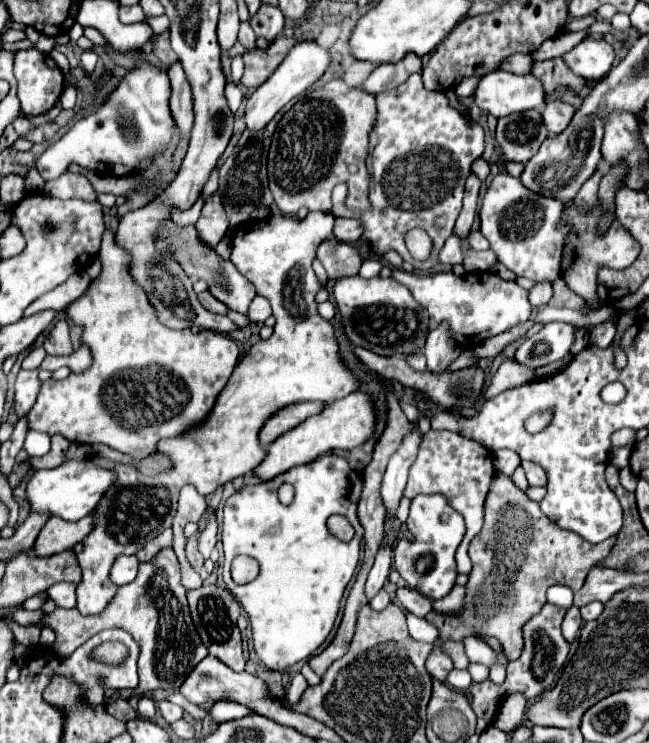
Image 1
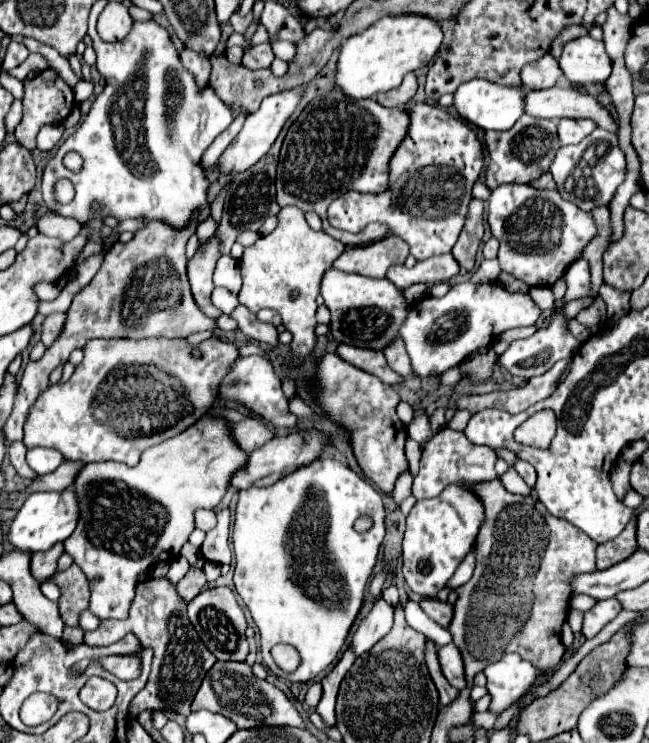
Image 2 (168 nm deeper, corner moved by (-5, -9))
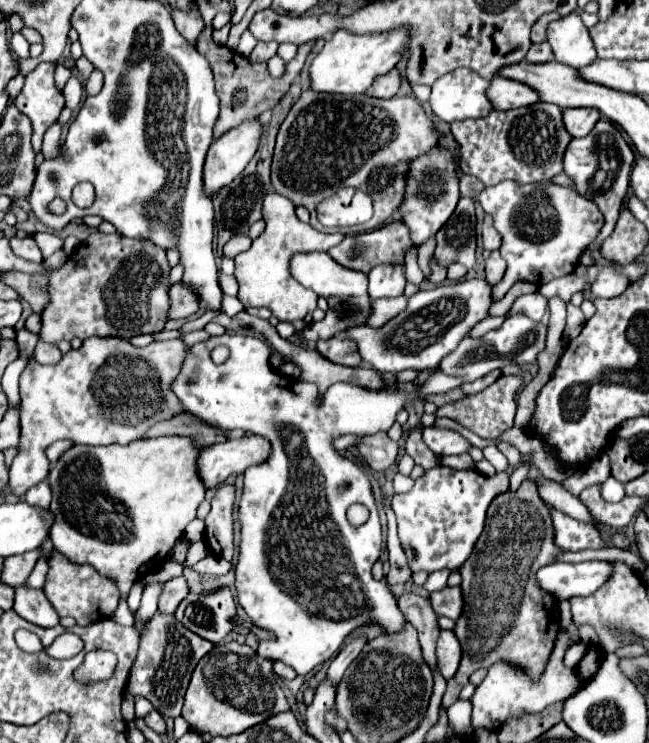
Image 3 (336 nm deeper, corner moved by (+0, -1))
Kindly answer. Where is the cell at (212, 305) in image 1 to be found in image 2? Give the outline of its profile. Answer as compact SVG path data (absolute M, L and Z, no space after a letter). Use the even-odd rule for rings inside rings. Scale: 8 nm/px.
M214 234L204 244L198 246L194 258L188 262L188 278L190 278L194 300L200 306L200 310L210 318L222 316L222 310L216 308L210 300L210 294L214 290L212 274L214 274L218 258L222 256L220 248L222 248L222 240L218 238L218 234Z

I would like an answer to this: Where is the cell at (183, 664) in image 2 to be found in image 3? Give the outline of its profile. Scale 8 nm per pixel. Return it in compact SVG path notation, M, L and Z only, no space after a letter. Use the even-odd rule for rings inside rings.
M157 612L143 630L139 652L131 668L127 692L131 696L139 694L147 698L153 704L153 708L161 712L161 716L167 716L167 718L181 716L183 696L191 680L191 674L197 662L209 652L209 648L213 648L209 640L193 634L185 626L181 626L181 622L177 622L173 616Z

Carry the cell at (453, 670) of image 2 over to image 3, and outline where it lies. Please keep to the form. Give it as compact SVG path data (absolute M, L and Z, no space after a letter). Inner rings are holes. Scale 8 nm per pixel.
M441 630L437 640L437 668L445 676L445 680L449 680L457 672L459 660L461 660L461 646L457 636L451 630Z

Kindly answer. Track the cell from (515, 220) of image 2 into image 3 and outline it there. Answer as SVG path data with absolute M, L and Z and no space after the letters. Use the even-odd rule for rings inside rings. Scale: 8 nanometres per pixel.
M505 180L485 188L477 200L483 210L493 216L495 228L503 236L501 256L507 262L507 272L503 280L493 286L493 300L501 300L519 280L541 286L553 278L571 274L583 250L603 228L603 216L593 200L553 182L521 186L513 180Z

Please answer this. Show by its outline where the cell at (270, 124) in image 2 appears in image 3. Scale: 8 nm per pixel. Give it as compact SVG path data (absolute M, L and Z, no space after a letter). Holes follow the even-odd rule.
M249 120L211 144L203 168L205 196L215 196L243 172L259 146L261 128L259 120Z

